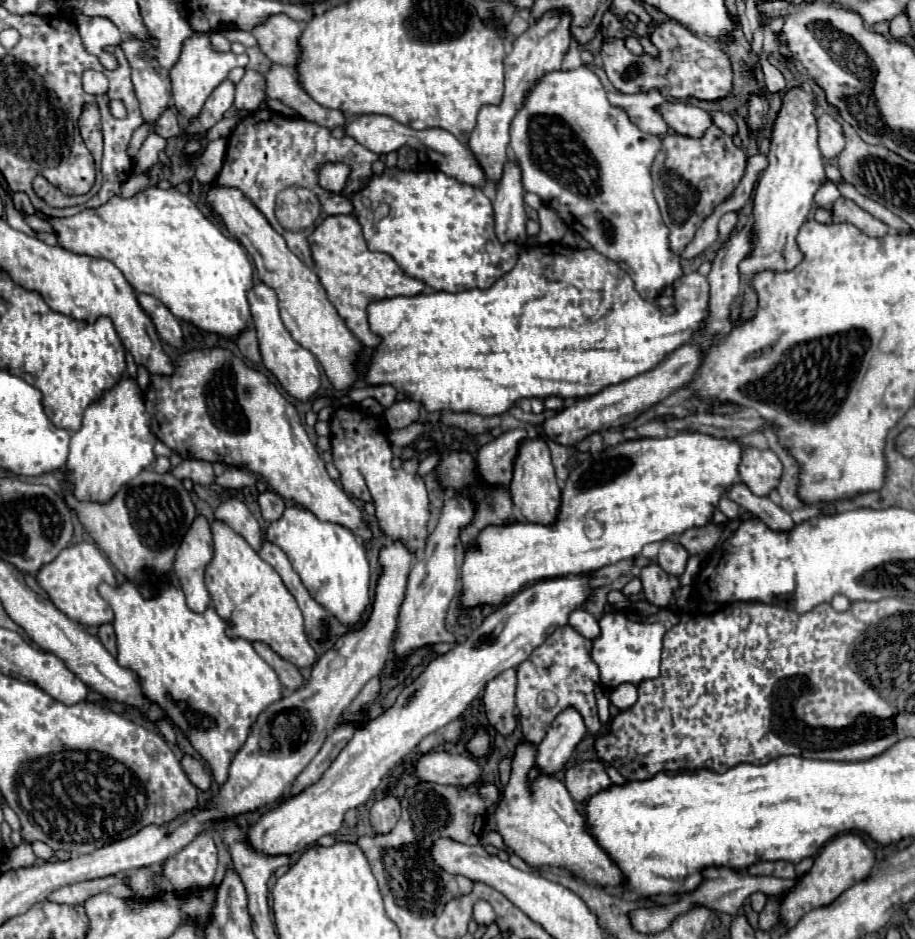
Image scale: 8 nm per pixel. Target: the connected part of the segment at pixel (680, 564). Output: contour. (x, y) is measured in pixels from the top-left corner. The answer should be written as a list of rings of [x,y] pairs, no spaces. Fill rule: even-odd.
[[[667,539],[661,543],[661,549],[659,549],[659,559],[657,563],[669,573],[669,575],[679,575],[679,571],[683,571],[685,563],[689,559],[689,553],[683,545]]]

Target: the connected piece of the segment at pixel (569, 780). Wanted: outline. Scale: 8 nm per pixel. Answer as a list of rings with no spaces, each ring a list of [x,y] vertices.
[[[583,761],[565,773],[565,787],[577,803],[583,803],[587,797],[607,789],[609,785],[611,781],[601,761]]]

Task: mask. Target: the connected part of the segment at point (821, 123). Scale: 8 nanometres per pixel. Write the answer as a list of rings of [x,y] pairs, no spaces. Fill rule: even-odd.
[[[821,115],[817,119],[817,129],[819,129],[819,151],[821,151],[821,155],[825,159],[837,157],[845,147],[845,137],[841,133],[841,125],[833,117]]]

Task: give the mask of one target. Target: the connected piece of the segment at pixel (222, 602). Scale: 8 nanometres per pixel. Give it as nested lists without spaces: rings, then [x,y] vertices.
[[[213,521],[211,533],[213,559],[205,567],[205,585],[217,613],[235,623],[235,627],[229,629],[229,635],[243,637],[247,641],[263,641],[293,665],[311,667],[315,663],[315,651],[307,641],[303,615],[279,573],[227,523]]]

